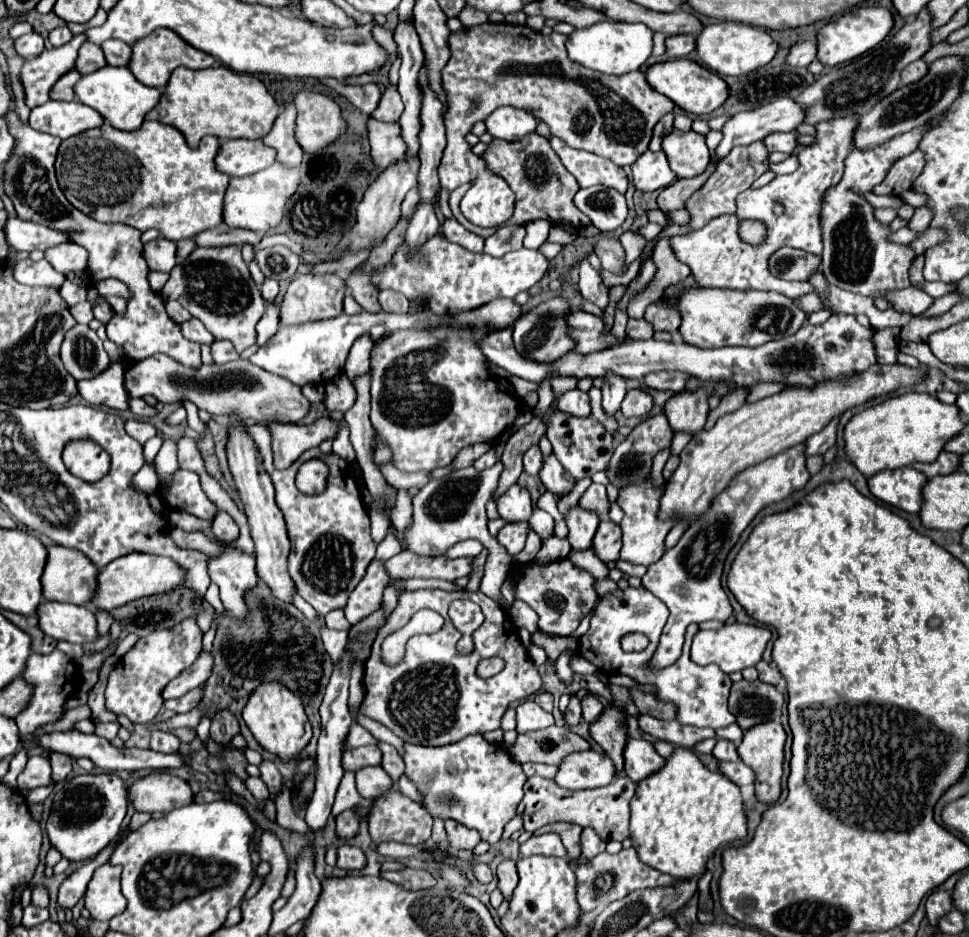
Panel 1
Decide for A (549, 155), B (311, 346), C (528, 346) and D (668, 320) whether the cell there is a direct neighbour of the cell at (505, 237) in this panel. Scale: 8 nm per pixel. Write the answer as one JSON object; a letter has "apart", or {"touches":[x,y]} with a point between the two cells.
{"A":{"touches":[516,225]},"B":"apart","C":"apart","D":"apart"}

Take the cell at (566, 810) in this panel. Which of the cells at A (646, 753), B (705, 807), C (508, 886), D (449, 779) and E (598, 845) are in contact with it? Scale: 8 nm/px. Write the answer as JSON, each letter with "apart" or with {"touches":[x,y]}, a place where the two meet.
{"A":{"touches":[629,777]},"B":{"touches":[629,809]},"C":"apart","D":{"touches":[523,795]},"E":{"touches":[595,832]}}

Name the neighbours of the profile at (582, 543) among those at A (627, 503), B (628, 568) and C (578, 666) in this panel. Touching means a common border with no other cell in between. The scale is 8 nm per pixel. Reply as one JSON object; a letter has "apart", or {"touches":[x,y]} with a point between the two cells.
{"A":"apart","B":"apart","C":"apart"}

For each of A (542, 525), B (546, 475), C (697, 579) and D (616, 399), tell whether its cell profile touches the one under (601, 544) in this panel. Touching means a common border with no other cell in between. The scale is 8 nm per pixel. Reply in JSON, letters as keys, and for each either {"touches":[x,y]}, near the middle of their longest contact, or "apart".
{"A":"apart","B":"apart","C":"apart","D":"apart"}

